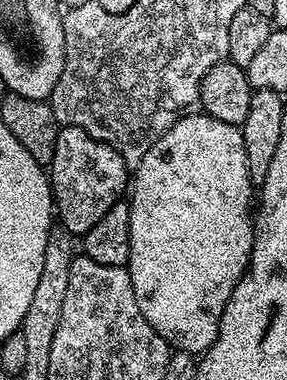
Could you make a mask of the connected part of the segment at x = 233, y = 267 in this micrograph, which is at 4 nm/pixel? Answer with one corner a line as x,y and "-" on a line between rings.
183,114
178,117
179,121
176,122
172,128
167,128
151,145
147,148
147,153
143,156
143,161
139,164
139,169
134,169
133,172
133,183
129,188
129,203
131,206
131,213
129,214
129,258
125,265
127,273
131,275
131,285
133,286
133,294
137,298
137,306
141,306
141,314
145,314
145,322
149,322
149,326
153,326
153,330
161,338
165,338
165,342
176,352
189,352
192,354
203,354
206,353
208,348
213,346
213,342
217,338
219,333
219,319
221,314
225,310
229,298
233,294
233,290
237,286
237,282
242,276
247,273
247,269
251,263
251,247
255,241
255,225
253,223
253,196
251,200
251,191
253,191
253,185
249,178
249,170
247,169
247,163
245,162
245,142
243,141
243,129
240,125
230,124
229,122
221,122
217,118
208,116
206,114
198,114
199,116
187,116
191,114

